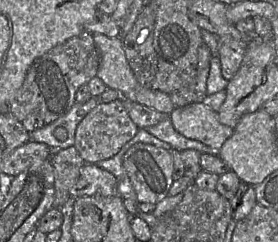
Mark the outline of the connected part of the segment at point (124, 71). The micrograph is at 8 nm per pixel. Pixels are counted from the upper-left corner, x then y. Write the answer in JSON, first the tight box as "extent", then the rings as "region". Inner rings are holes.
{"extent":[92,34,175,115],"region":[[[103,34],[92,36],[99,53],[97,77],[108,88],[118,91],[124,99],[168,115],[172,113],[175,106],[168,94],[139,84],[127,61],[120,37],[110,38]]]}

